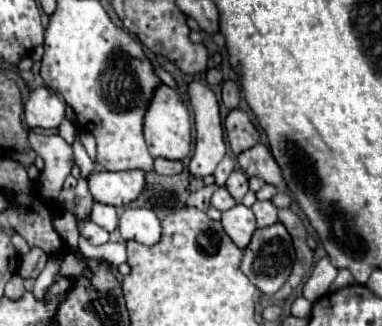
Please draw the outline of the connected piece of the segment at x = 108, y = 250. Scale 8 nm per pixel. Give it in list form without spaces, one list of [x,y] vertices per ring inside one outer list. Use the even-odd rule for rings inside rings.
[[[79,238],[79,246],[81,246],[81,252],[87,258],[93,258],[93,260],[99,260],[99,262],[107,262],[111,268],[115,268],[115,266],[119,266],[119,264],[123,264],[127,260],[125,244],[107,242],[103,246],[93,246],[85,238]]]

